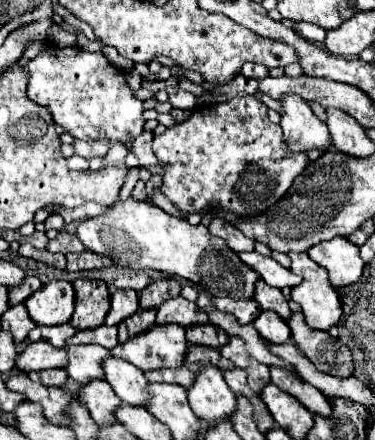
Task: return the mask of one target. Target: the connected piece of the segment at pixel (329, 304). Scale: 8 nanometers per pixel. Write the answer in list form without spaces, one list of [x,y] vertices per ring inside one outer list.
[[[290,252],[288,256],[292,259],[290,269],[304,277],[304,281],[292,289],[292,301],[302,307],[306,323],[320,331],[328,331],[330,327],[338,325],[342,305],[336,289],[330,285],[326,269],[314,263],[307,252]]]

